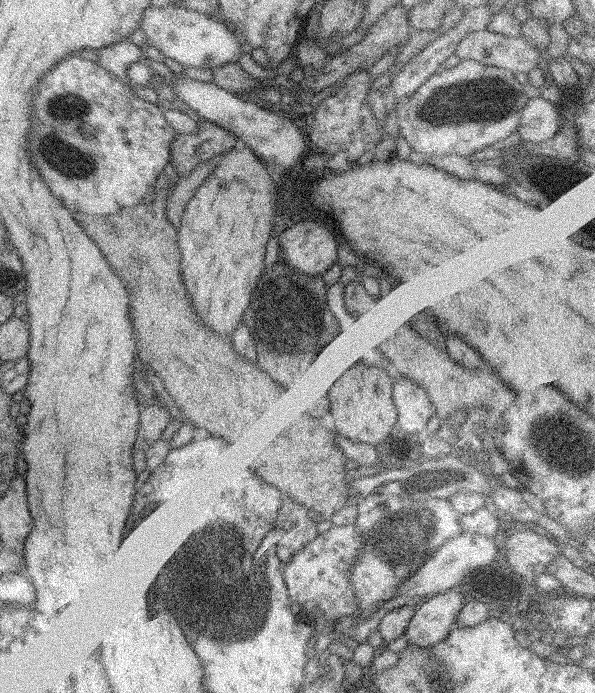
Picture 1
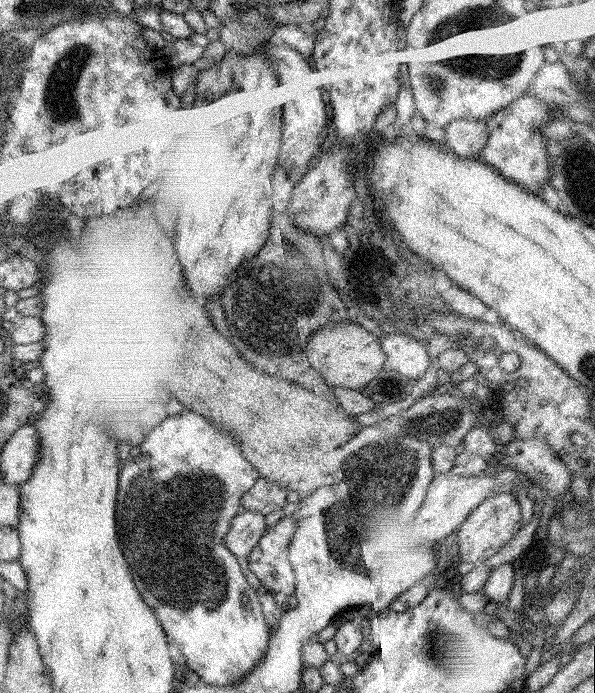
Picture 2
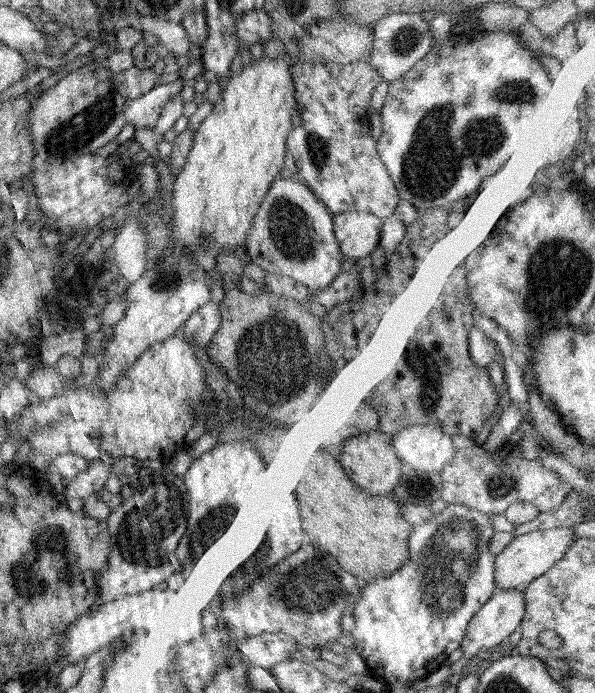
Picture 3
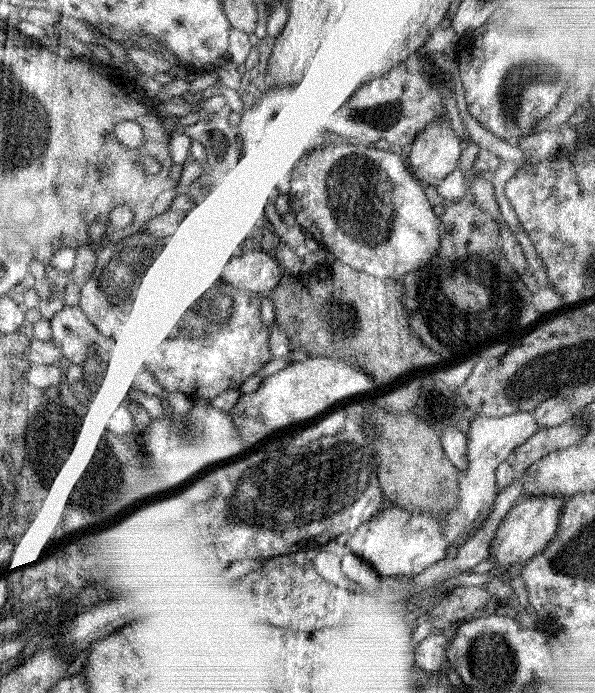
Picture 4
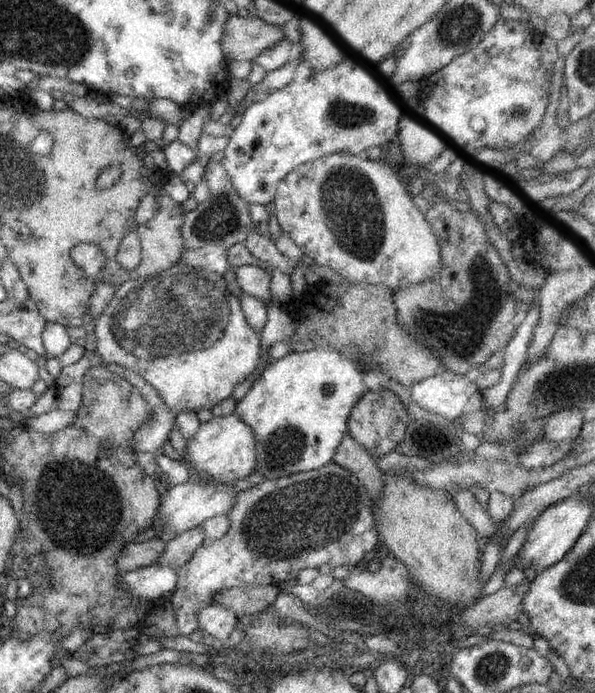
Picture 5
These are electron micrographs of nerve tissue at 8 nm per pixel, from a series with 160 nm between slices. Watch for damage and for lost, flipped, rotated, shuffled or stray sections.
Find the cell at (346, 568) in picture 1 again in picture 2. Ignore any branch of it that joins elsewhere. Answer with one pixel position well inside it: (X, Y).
(271, 564)

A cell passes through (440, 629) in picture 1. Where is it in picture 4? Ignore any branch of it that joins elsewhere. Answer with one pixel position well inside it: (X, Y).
(528, 528)

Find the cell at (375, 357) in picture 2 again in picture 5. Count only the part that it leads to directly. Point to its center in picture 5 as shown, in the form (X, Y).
(380, 420)

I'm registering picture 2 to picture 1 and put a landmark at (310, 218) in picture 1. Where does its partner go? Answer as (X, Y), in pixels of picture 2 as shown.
(309, 182)

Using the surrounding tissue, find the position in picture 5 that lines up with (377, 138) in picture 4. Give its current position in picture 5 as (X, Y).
(360, 137)

